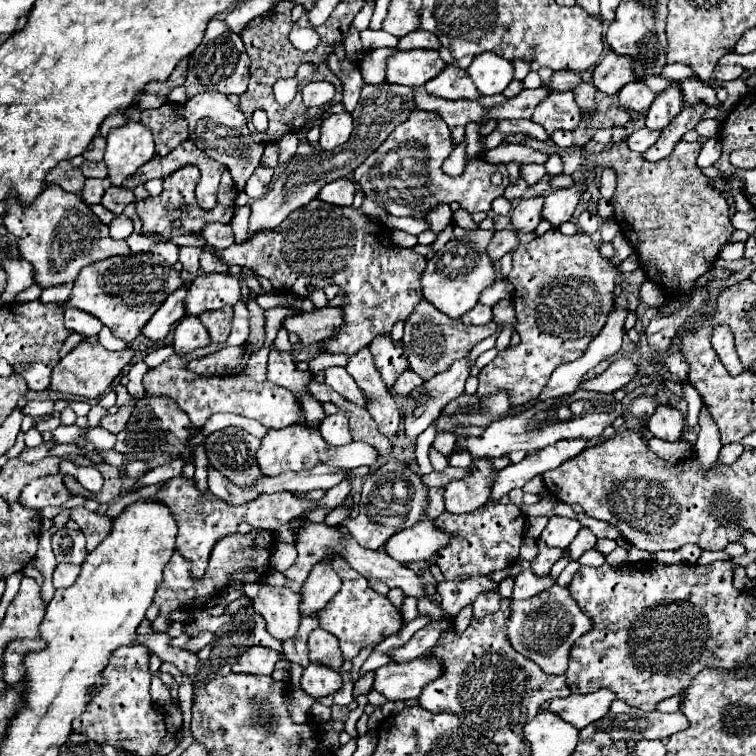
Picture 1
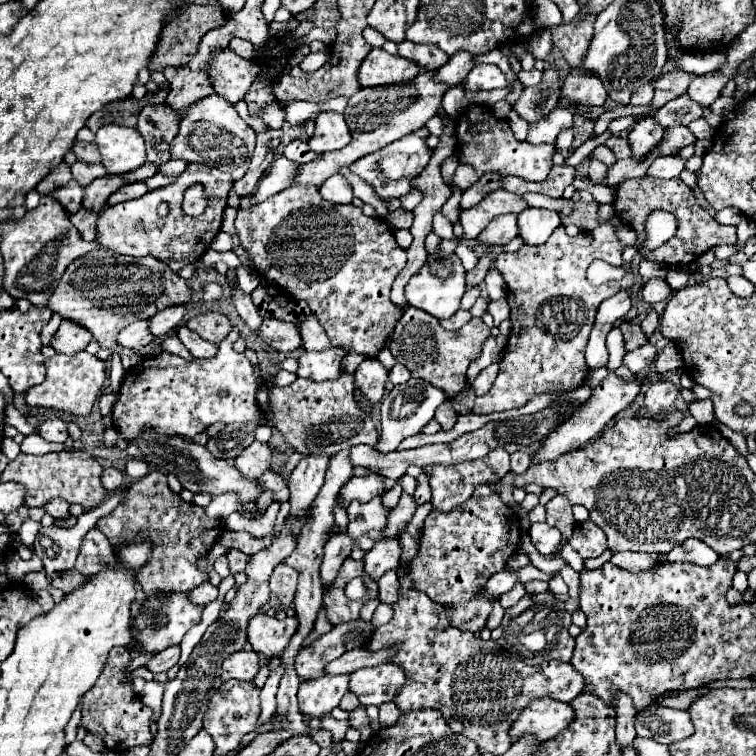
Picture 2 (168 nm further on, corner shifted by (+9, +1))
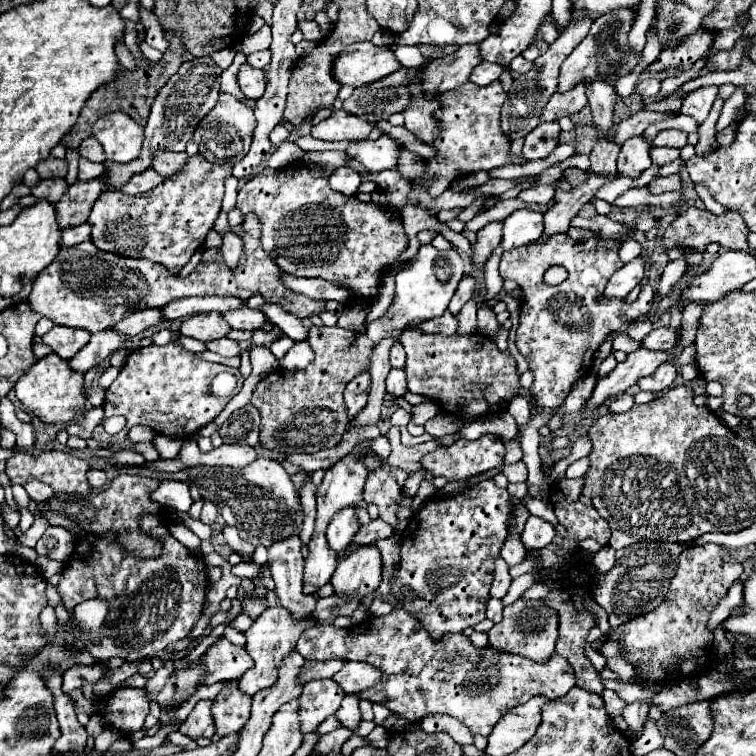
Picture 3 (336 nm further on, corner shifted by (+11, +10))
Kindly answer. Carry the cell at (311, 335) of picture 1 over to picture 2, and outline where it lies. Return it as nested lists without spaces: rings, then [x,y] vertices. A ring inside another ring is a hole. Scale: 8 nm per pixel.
[[[264,318],[258,336],[274,350],[292,354],[300,348],[300,332],[294,322],[284,322],[278,318]]]

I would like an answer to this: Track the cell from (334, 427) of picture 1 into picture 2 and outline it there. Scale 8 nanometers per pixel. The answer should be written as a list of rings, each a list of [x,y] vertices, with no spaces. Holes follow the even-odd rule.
[[[310,454],[310,456],[304,456],[298,462],[298,466],[292,470],[292,476],[288,480],[290,504],[292,504],[290,514],[298,516],[306,508],[310,508],[318,490],[322,488],[328,462],[330,462],[330,456],[326,454]]]

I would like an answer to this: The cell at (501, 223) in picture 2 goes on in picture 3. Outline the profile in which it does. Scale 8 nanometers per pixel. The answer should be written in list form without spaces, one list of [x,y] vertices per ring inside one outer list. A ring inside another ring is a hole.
[[[500,221],[488,223],[486,227],[482,227],[478,231],[478,239],[476,239],[474,249],[472,249],[474,255],[470,255],[476,271],[484,271],[484,265],[490,259],[492,251],[500,245],[500,237],[502,237],[502,223]]]

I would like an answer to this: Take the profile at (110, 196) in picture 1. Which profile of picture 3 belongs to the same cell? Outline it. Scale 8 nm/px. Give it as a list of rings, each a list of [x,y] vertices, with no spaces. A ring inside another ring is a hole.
[[[146,169],[144,173],[138,173],[136,177],[132,177],[132,181],[128,181],[128,185],[124,185],[124,193],[128,195],[142,195],[150,189],[154,189],[156,185],[160,185],[164,181],[162,175],[158,175],[154,169]]]

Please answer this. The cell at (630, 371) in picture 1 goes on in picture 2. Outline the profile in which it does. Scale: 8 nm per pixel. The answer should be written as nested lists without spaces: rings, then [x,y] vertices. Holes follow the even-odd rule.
[[[644,344],[644,346],[640,346],[640,348],[634,350],[634,352],[626,352],[622,364],[624,364],[630,372],[634,372],[634,374],[642,374],[642,372],[650,366],[650,362],[654,360],[656,352],[658,352],[656,346]]]

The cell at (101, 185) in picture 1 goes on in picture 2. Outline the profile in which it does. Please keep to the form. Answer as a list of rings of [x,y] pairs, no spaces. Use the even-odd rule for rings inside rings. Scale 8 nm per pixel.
[[[72,180],[66,186],[62,186],[62,190],[56,190],[52,196],[56,196],[70,214],[74,214],[74,212],[78,212],[82,208],[84,188],[76,180]]]

